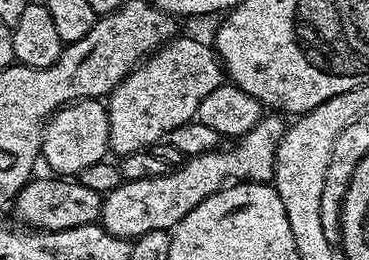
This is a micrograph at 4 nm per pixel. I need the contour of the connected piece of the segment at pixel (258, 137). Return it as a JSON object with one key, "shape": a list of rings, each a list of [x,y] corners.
{"shape":[[[267,113],[241,138],[231,141],[227,150],[217,148],[202,155],[187,157],[177,169],[152,180],[123,181],[102,200],[100,225],[112,236],[133,240],[148,232],[173,231],[175,226],[208,196],[222,189],[231,180],[273,183],[274,161],[287,123],[277,113]]]}

